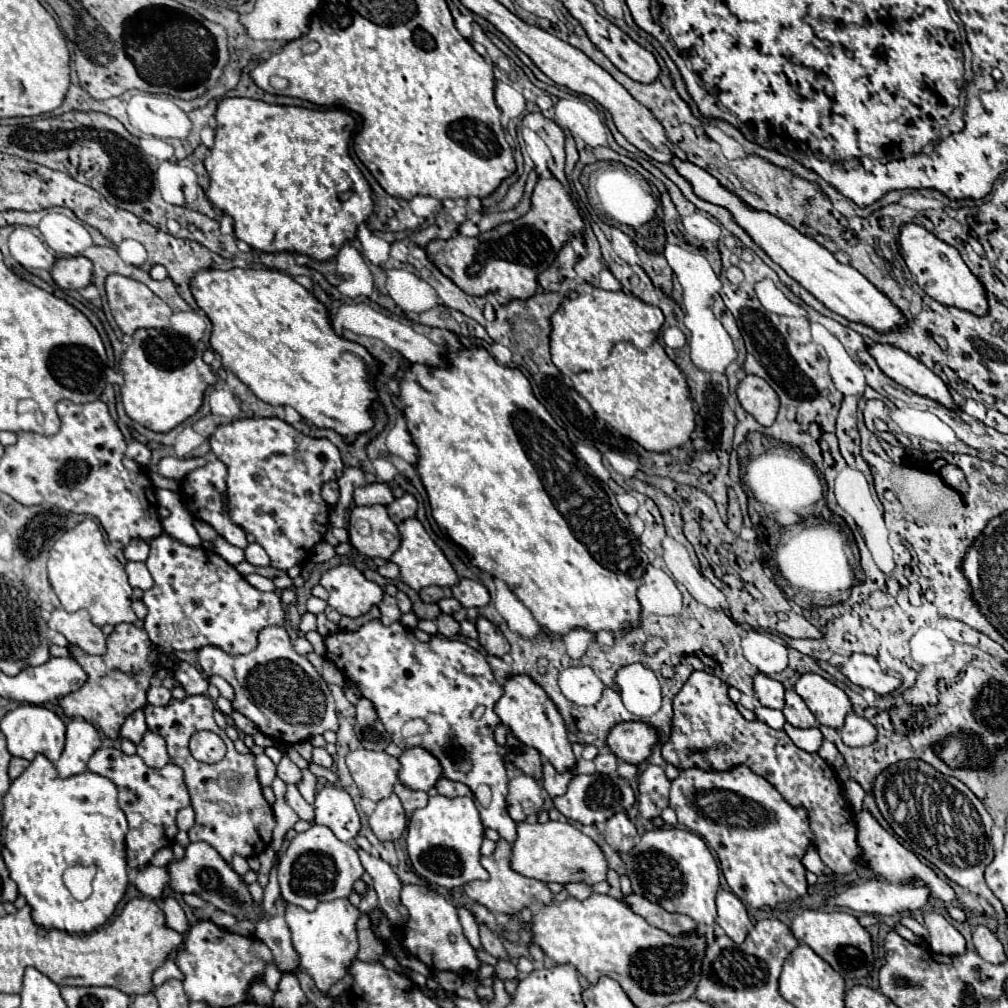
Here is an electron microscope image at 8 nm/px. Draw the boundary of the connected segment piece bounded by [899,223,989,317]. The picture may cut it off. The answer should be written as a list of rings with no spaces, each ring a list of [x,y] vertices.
[[[907,223],[899,235],[899,249],[901,249],[901,257],[905,259],[911,275],[917,281],[917,285],[929,297],[933,297],[935,301],[939,301],[943,305],[957,307],[961,311],[969,311],[969,313],[979,315],[979,317],[983,317],[989,311],[985,285],[979,281],[977,275],[971,273],[971,269],[961,259],[959,251],[955,247],[937,239],[925,227],[915,225],[915,223]]]

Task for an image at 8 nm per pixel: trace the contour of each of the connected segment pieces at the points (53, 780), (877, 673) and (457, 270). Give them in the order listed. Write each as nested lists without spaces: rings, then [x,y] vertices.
[[[37,755],[5,793],[1,817],[1,857],[19,893],[33,909],[35,923],[43,927],[39,933],[49,929],[91,933],[105,925],[129,885],[125,859],[127,819],[117,803],[117,787],[93,771],[61,779],[55,765]]]
[[[853,653],[837,667],[853,685],[873,689],[877,695],[887,695],[899,687],[899,679],[885,673],[875,657]]]
[[[549,177],[537,181],[531,195],[531,209],[523,217],[501,223],[477,237],[455,235],[447,241],[431,241],[427,251],[429,261],[467,295],[483,297],[487,293],[499,293],[507,299],[529,299],[537,291],[537,275],[555,261],[569,237],[581,231],[583,219],[571,197],[559,181]]]

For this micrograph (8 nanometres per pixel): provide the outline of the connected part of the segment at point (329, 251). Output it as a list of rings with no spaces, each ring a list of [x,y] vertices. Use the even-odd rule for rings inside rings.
[[[225,97],[217,105],[217,131],[215,131],[215,145],[210,149],[210,155],[205,159],[205,167],[211,177],[211,185],[205,191],[207,199],[221,209],[225,215],[233,219],[235,237],[245,241],[251,249],[263,251],[263,253],[305,253],[317,261],[333,259],[345,241],[351,241],[357,233],[357,225],[363,223],[373,213],[373,197],[371,187],[367,179],[363,177],[361,169],[355,165],[355,161],[349,157],[349,141],[351,133],[355,129],[355,119],[351,113],[343,109],[307,109],[307,107],[285,107],[285,105],[269,105],[265,101],[257,99],[245,99],[245,97]],[[347,193],[347,201],[341,201],[341,195]]]

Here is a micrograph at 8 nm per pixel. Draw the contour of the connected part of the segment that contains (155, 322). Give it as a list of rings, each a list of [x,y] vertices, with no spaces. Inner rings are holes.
[[[109,275],[107,283],[105,283],[105,291],[107,291],[109,309],[115,317],[115,323],[119,325],[119,329],[125,335],[133,335],[141,327],[157,327],[157,329],[167,329],[169,327],[169,317],[173,315],[173,311],[147,285],[143,285],[135,279],[129,279],[129,277]]]

